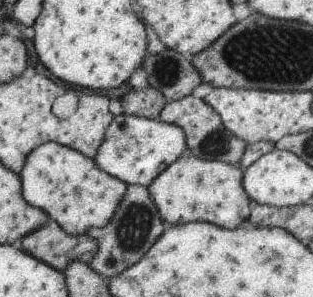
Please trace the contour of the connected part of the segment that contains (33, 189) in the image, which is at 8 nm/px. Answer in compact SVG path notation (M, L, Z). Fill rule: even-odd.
M44 143L30 151L18 176L26 204L43 210L69 235L84 235L88 229L106 226L126 192L124 182L98 170L92 159L56 143Z

